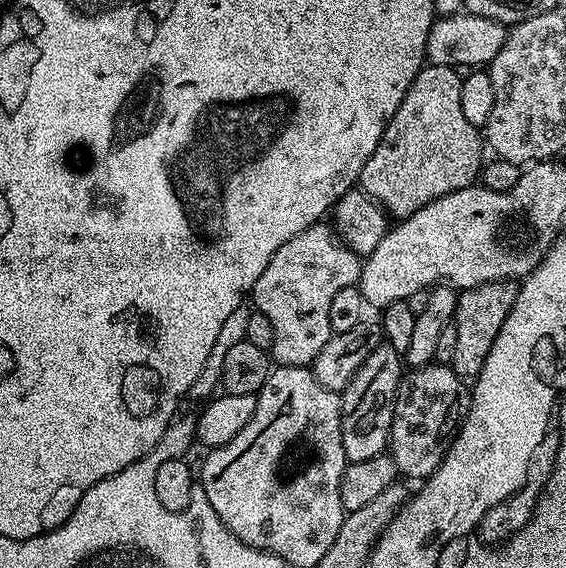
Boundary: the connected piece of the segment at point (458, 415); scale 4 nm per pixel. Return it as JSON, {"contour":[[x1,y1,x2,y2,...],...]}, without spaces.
{"contour":[[437,362,425,364,423,368,407,371,403,375,394,394,388,455,395,469,407,476,407,481,422,482,435,472,446,456,450,443,458,435,458,427,470,409,471,389,462,388,462,384,453,368]]}

